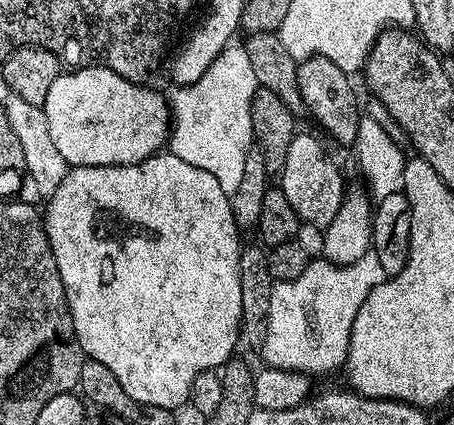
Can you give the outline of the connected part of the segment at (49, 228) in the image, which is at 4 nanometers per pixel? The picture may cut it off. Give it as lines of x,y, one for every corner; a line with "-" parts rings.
168,150
151,155
138,164
70,167
63,182
59,182
59,190
47,197
43,208
45,233
55,254
55,266
59,266
59,278
63,278
63,290
69,303
71,318
75,322
79,346
88,359
103,362
103,366
107,366
107,370
111,370
111,374
119,378
119,386
123,386
123,390
127,390
127,394
131,394
135,402
147,406
180,409
180,404
189,404
193,379
201,372
220,369
225,361
234,355
233,347
236,346
237,340
239,341
241,331
239,258
243,240
237,237
239,229
233,217
229,197
213,175
207,174
207,170
199,170
199,166
183,162
183,158

